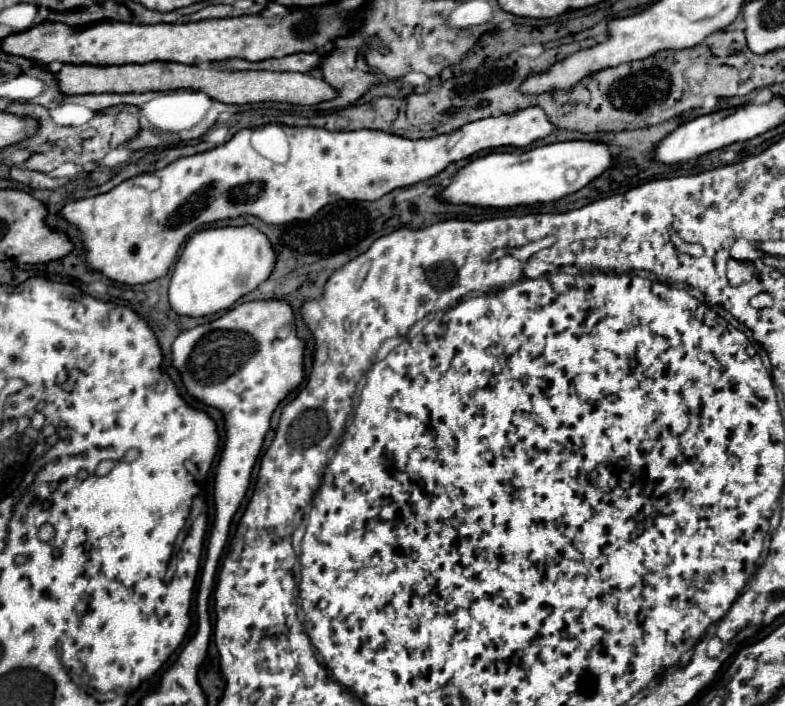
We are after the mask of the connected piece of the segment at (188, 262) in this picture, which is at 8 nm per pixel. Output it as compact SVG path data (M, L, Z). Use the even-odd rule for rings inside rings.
M216 226L198 230L184 246L172 272L168 296L170 306L180 316L208 316L232 308L236 300L252 292L272 274L278 252L258 228L246 226Z

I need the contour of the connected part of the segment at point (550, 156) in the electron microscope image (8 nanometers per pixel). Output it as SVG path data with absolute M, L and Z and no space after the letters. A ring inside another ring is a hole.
M566 140L524 152L492 152L472 160L456 172L442 196L454 204L474 204L482 208L504 208L520 204L554 202L588 186L614 166L614 152L608 142L600 140Z

